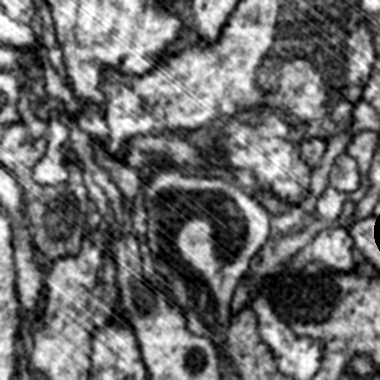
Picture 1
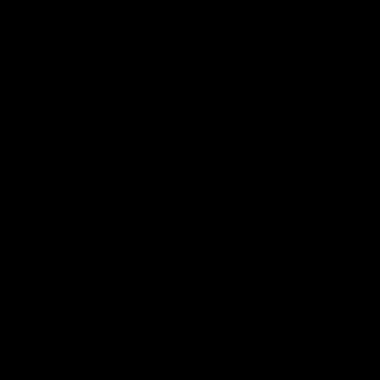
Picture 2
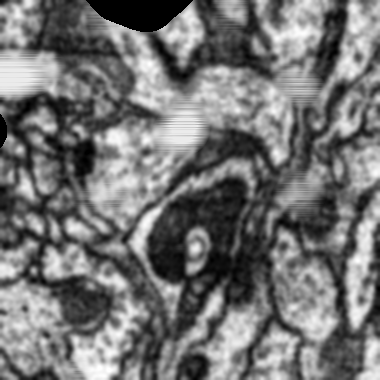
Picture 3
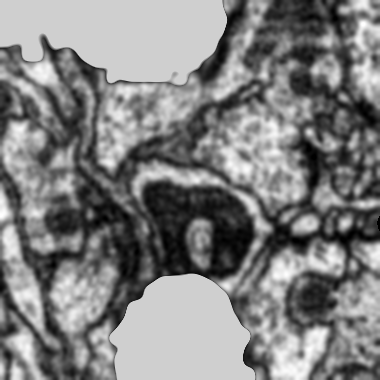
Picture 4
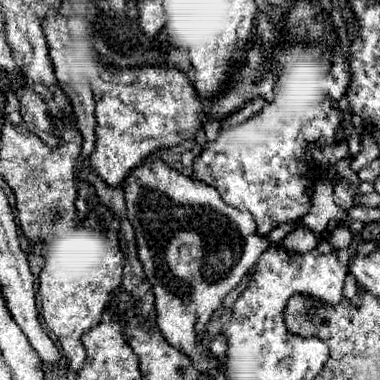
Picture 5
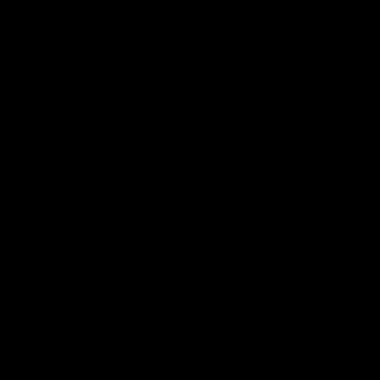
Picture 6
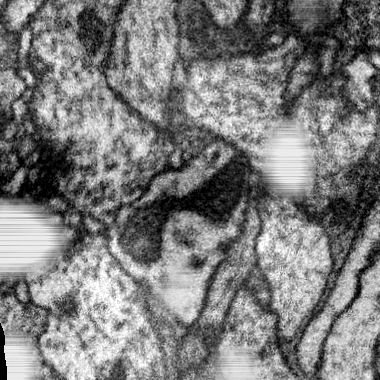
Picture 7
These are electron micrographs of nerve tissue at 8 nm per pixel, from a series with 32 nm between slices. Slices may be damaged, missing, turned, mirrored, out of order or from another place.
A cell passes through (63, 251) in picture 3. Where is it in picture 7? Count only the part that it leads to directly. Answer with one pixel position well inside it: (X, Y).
(104, 344)

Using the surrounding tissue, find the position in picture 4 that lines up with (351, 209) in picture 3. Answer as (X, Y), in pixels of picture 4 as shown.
(27, 212)

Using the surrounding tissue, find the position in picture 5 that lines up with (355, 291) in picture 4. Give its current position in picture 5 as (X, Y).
(350, 310)

